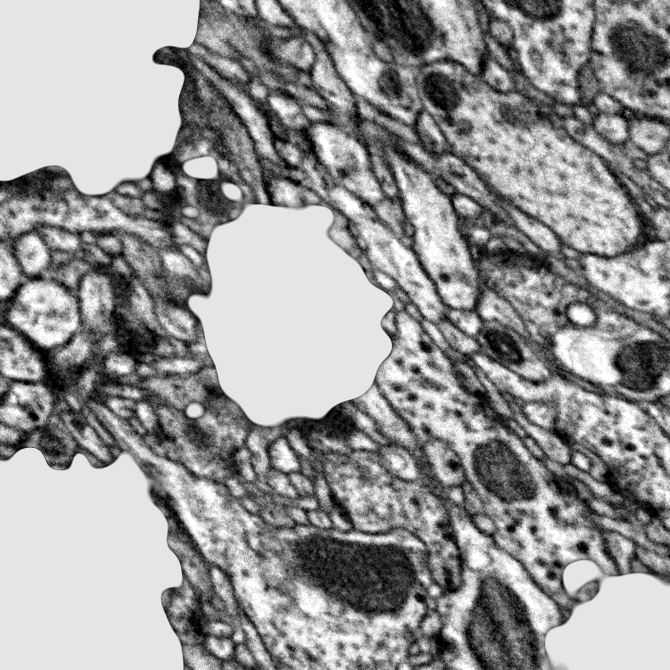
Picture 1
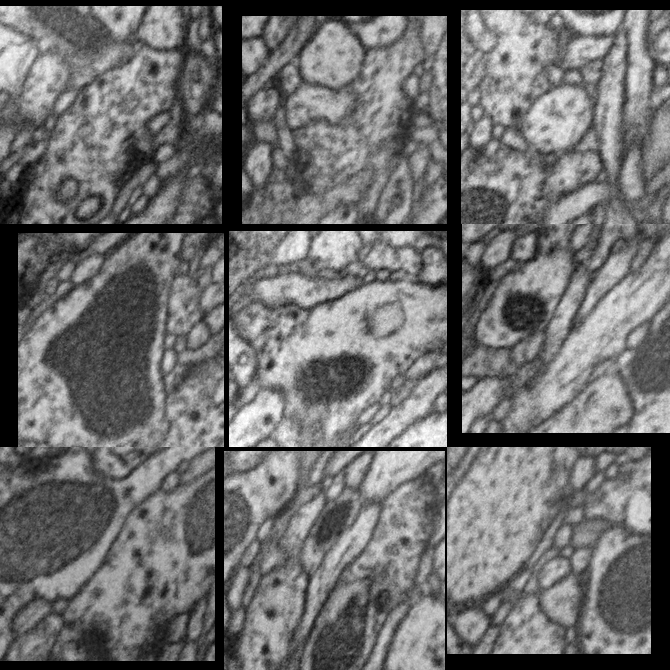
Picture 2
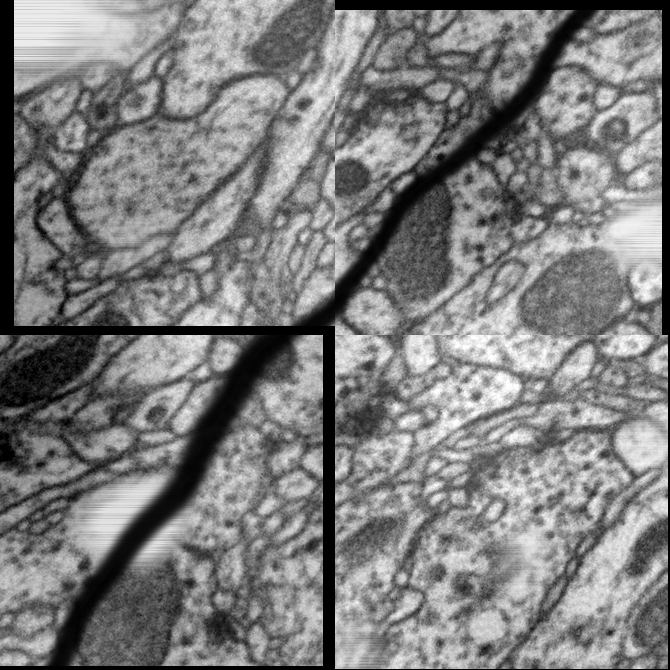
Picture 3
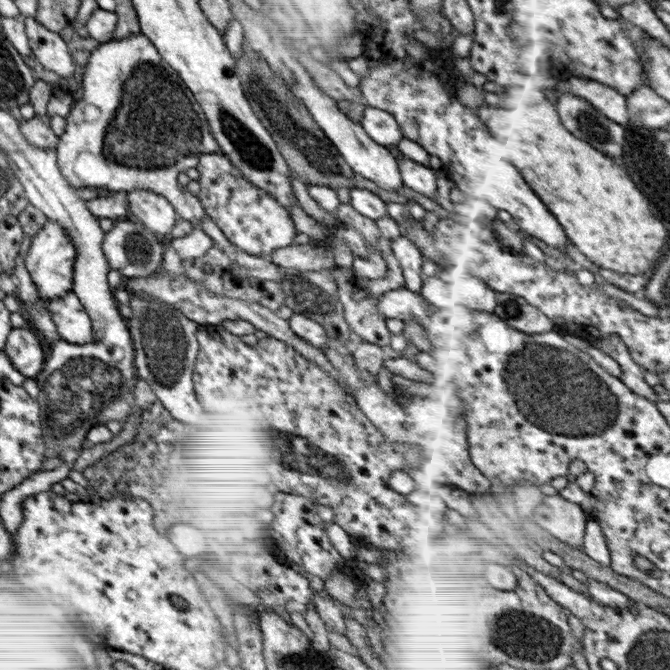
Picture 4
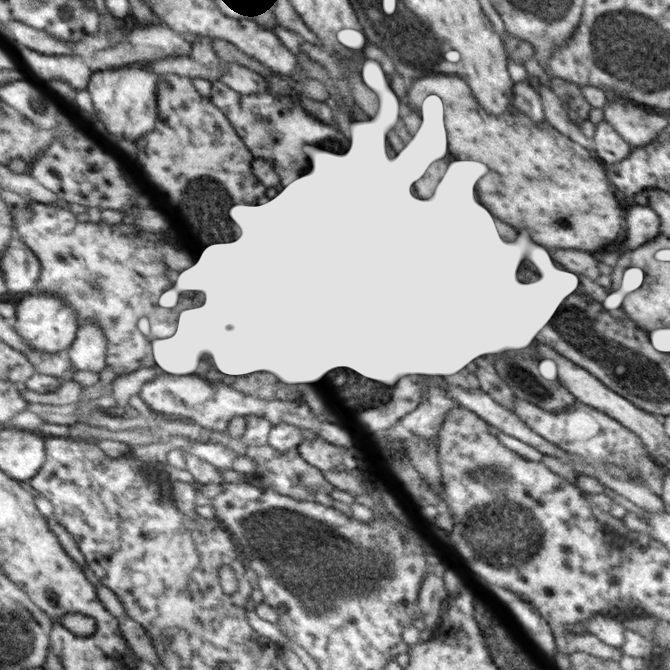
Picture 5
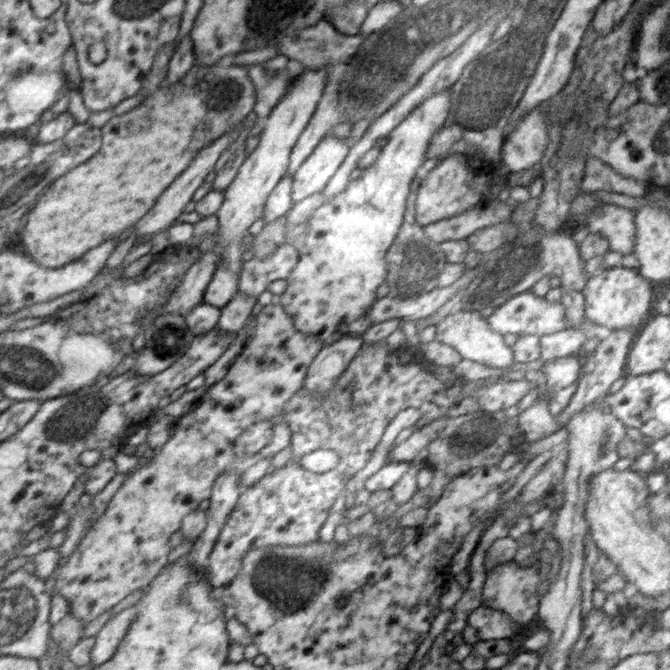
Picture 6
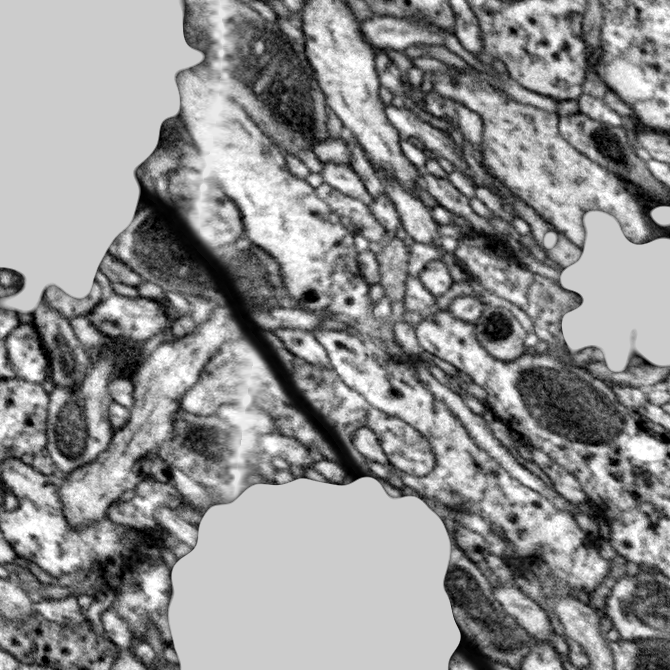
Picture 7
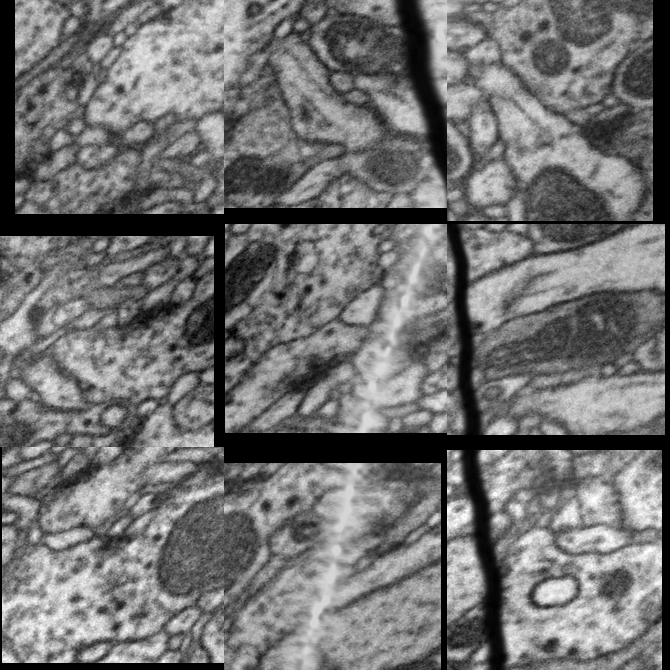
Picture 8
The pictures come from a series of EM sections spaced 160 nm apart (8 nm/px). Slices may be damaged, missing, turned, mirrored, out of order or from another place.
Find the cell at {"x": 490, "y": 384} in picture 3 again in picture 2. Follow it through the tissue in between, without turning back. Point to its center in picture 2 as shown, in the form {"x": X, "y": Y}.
{"x": 258, "y": 162}

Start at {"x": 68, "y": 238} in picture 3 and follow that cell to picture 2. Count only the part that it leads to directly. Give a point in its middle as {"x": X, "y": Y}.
{"x": 470, "y": 625}

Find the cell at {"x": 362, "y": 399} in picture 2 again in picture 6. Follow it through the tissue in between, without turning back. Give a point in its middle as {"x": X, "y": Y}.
{"x": 343, "y": 260}

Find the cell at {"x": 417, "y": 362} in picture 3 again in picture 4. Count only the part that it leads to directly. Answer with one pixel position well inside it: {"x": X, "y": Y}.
{"x": 75, "y": 326}

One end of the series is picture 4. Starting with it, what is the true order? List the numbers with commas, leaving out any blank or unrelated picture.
4, 8, 7, 6, 1, 2, 5, 3

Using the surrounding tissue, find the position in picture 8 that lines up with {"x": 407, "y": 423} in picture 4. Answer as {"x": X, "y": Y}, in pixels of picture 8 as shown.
{"x": 249, "y": 376}

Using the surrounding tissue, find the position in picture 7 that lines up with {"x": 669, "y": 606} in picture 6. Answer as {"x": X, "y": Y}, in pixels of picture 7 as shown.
{"x": 13, "y": 616}

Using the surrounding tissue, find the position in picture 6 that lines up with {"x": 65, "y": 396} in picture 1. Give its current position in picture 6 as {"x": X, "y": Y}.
{"x": 605, "y": 391}

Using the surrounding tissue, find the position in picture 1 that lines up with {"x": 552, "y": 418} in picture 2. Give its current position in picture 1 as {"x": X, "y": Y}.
{"x": 456, "y": 146}

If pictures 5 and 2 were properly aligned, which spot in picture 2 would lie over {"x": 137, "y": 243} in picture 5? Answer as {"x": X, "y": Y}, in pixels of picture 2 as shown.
{"x": 401, "y": 126}

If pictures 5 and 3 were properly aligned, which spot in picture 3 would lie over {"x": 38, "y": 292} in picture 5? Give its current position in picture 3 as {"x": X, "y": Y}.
{"x": 621, "y": 302}

